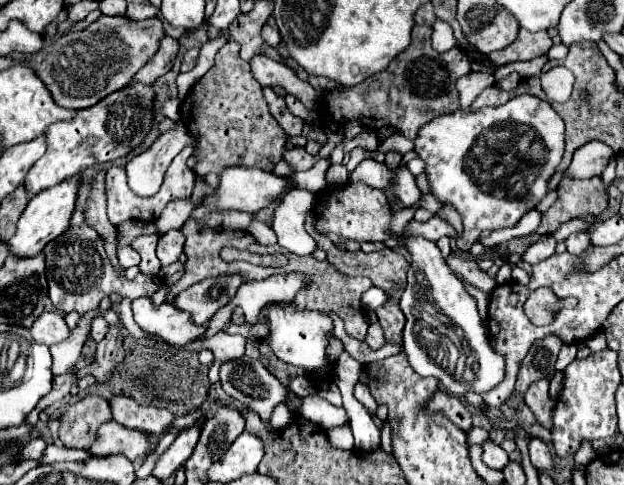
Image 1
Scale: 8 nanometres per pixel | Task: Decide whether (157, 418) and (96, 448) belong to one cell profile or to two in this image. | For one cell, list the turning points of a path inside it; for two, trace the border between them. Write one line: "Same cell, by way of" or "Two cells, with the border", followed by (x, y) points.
Two cells, with the border (113, 420), (123, 425), (123, 427), (127, 427), (127, 429), (134, 429), (137, 431), (146, 432), (146, 434), (148, 434)

